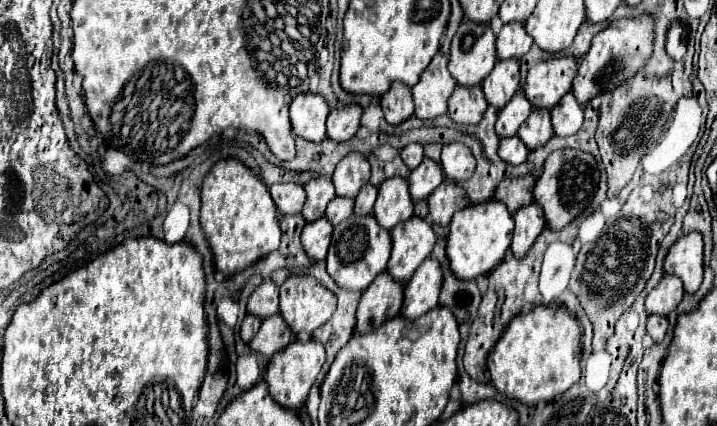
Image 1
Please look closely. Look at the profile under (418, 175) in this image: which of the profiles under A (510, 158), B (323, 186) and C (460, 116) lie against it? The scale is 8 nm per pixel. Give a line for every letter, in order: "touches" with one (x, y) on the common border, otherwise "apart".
A: apart
B: apart
C: apart

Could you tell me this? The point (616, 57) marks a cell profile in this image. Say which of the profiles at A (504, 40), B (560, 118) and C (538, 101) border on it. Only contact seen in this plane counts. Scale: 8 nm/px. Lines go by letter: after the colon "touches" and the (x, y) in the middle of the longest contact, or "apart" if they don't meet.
A: apart
B: touches (576, 99)
C: touches (575, 75)

